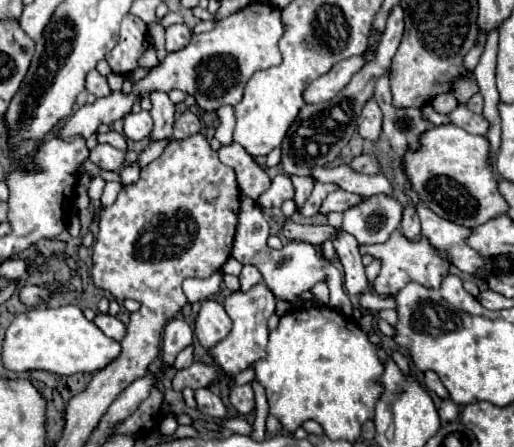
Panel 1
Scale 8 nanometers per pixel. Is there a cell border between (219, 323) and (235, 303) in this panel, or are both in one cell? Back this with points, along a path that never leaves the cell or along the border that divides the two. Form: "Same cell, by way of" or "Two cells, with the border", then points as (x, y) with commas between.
Two cells, with the border (209, 351), (218, 342), (226, 338), (233, 328), (232, 319), (226, 312), (222, 301)

